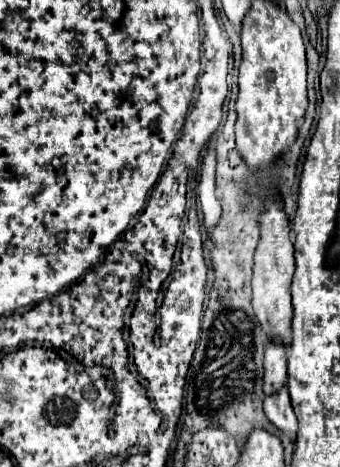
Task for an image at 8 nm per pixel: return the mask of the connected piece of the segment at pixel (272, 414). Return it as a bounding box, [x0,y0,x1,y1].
[264,389,298,443]

